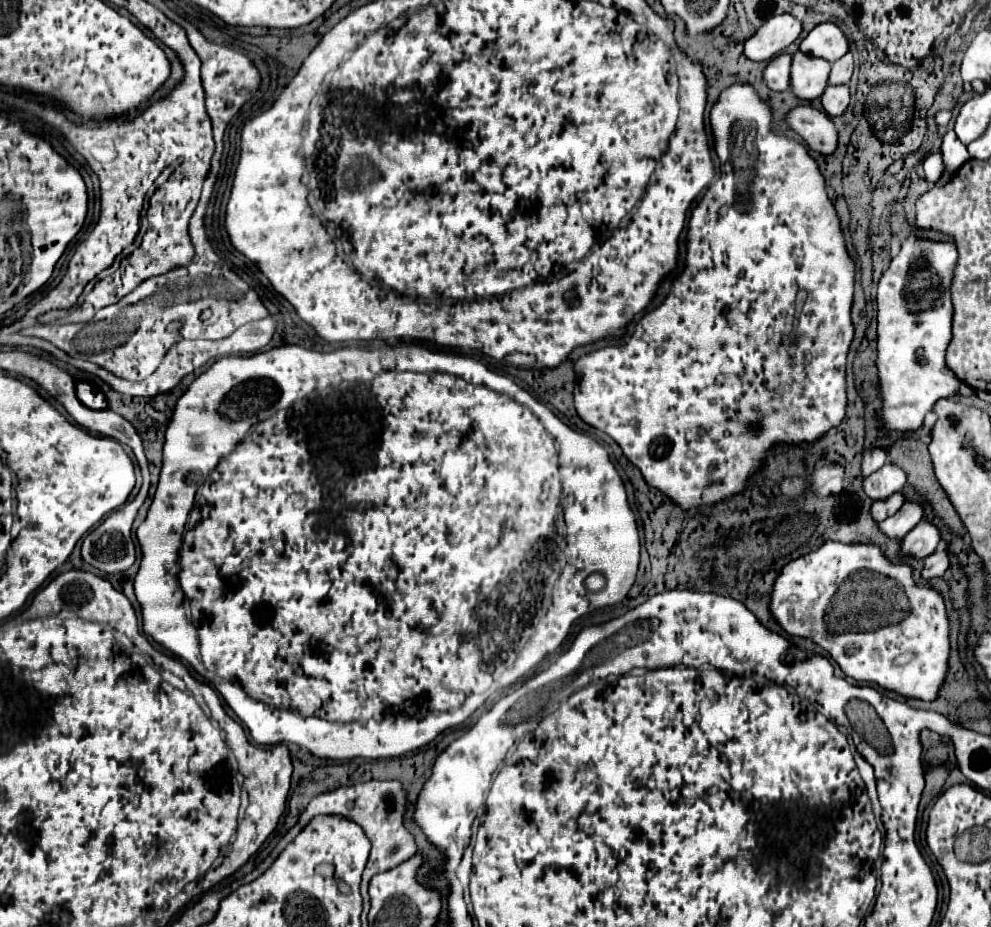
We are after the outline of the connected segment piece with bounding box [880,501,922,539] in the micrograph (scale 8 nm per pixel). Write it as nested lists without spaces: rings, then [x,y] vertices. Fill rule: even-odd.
[[[908,501],[896,511],[896,515],[892,515],[880,523],[880,531],[888,533],[888,537],[902,539],[920,519],[922,519],[922,507],[918,503]]]

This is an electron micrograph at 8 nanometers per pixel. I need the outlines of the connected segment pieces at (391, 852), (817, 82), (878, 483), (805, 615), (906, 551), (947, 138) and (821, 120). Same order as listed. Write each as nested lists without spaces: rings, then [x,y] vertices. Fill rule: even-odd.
[[[368,781],[368,783],[358,783],[358,785],[352,785],[352,787],[340,787],[336,791],[330,791],[330,793],[324,793],[324,795],[318,795],[314,797],[306,811],[300,815],[296,827],[292,827],[286,835],[284,835],[270,855],[263,860],[255,869],[244,876],[242,879],[234,881],[236,889],[245,884],[250,883],[258,876],[263,874],[278,855],[284,850],[289,842],[310,823],[310,819],[314,819],[316,815],[342,815],[354,823],[358,823],[366,837],[370,839],[372,843],[372,851],[370,851],[370,859],[368,859],[368,867],[362,875],[362,883],[360,883],[360,893],[364,897],[364,903],[370,903],[370,897],[368,897],[368,881],[372,879],[372,875],[376,873],[384,873],[396,865],[400,865],[402,861],[410,859],[414,853],[416,853],[416,843],[412,839],[412,835],[406,831],[406,827],[402,825],[402,813],[406,809],[406,799],[404,799],[404,789],[398,781]]]
[[[806,53],[792,55],[792,71],[790,71],[790,89],[798,99],[814,101],[822,95],[828,85],[830,63],[818,57],[810,57]]]
[[[886,463],[882,469],[872,473],[868,477],[868,481],[864,481],[862,485],[864,485],[864,491],[868,493],[868,497],[872,501],[880,501],[880,499],[890,497],[892,493],[904,489],[906,473],[900,467],[896,467],[892,463]]]
[[[828,541],[818,551],[788,563],[782,569],[780,577],[776,579],[770,609],[788,635],[808,637],[814,643],[818,643],[824,651],[832,655],[832,659],[842,667],[842,671],[856,681],[870,681],[870,683],[874,681],[884,689],[896,691],[904,697],[918,697],[924,701],[936,699],[936,693],[944,683],[944,675],[948,671],[950,643],[942,595],[936,593],[934,589],[916,587],[912,581],[912,569],[908,565],[892,565],[876,545],[844,545]],[[890,589],[892,591],[896,589],[894,591],[896,611],[892,615],[884,613],[886,611],[884,607],[888,607],[886,593]]]
[[[920,521],[904,539],[900,547],[900,555],[912,555],[916,559],[926,559],[934,553],[936,545],[940,543],[940,531],[928,523]]]
[[[948,131],[948,133],[942,137],[940,153],[942,153],[942,165],[944,165],[942,177],[946,177],[946,175],[950,175],[950,173],[956,173],[956,171],[960,169],[960,165],[970,159],[968,149],[958,141],[956,133],[952,133],[952,131]]]
[[[798,105],[790,109],[786,115],[786,125],[816,153],[830,155],[838,145],[838,131],[830,117],[824,111],[812,109],[810,105]]]

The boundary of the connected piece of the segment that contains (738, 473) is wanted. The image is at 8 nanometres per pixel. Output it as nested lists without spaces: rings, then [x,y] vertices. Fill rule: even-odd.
[[[736,83],[726,91],[722,91],[720,99],[716,101],[710,113],[710,125],[716,141],[714,149],[720,157],[722,175],[718,181],[714,181],[708,187],[706,195],[692,211],[688,245],[686,245],[686,267],[682,275],[674,281],[666,301],[638,321],[634,335],[626,345],[604,347],[596,353],[584,355],[576,363],[578,377],[574,387],[574,405],[582,421],[608,433],[622,447],[624,455],[642,471],[646,483],[650,487],[656,487],[672,501],[676,501],[682,509],[690,509],[700,503],[716,503],[720,499],[728,499],[734,493],[740,493],[746,485],[746,479],[752,473],[756,473],[758,461],[768,455],[770,445],[780,441],[784,443],[814,441],[822,437],[830,427],[836,427],[844,417],[844,407],[846,407],[844,365],[846,365],[848,345],[854,335],[854,327],[850,321],[850,307],[852,307],[852,293],[854,293],[854,261],[844,249],[840,221],[826,195],[824,177],[816,161],[810,157],[810,153],[802,143],[788,137],[774,135],[770,123],[772,123],[770,107],[758,97],[758,93],[750,85]],[[790,345],[796,345],[794,357],[788,357]],[[806,353],[812,355],[810,363],[806,363]]]

